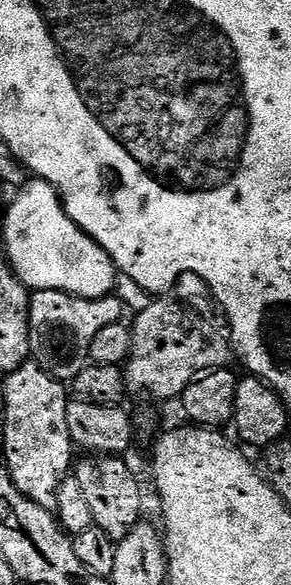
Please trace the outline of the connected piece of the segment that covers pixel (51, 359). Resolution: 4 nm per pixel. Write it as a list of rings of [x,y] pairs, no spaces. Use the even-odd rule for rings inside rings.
[[[36,290],[30,295],[30,357],[48,376],[63,384],[73,383],[76,376],[90,362],[92,340],[108,324],[123,321],[122,302],[118,296],[104,298],[77,298],[66,294],[63,290]]]

